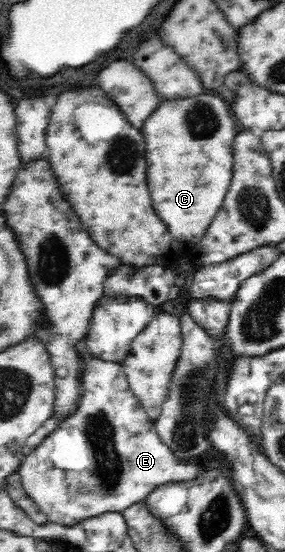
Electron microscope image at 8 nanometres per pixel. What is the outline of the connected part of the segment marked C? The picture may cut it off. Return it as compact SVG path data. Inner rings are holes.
M201 93L194 97L186 97L184 99L168 99L160 102L160 105L151 113L151 116L143 123L141 132L143 133L146 143L146 161L148 161L148 187L152 191L152 205L154 211L160 216L160 219L168 226L168 231L174 236L177 250L179 254L185 248L193 248L198 245L203 235L206 233L214 215L220 211L222 203L224 203L224 195L228 193L231 186L233 176L232 167L234 167L233 143L234 138L242 131L242 127L235 119L230 104L220 95L212 93Z

